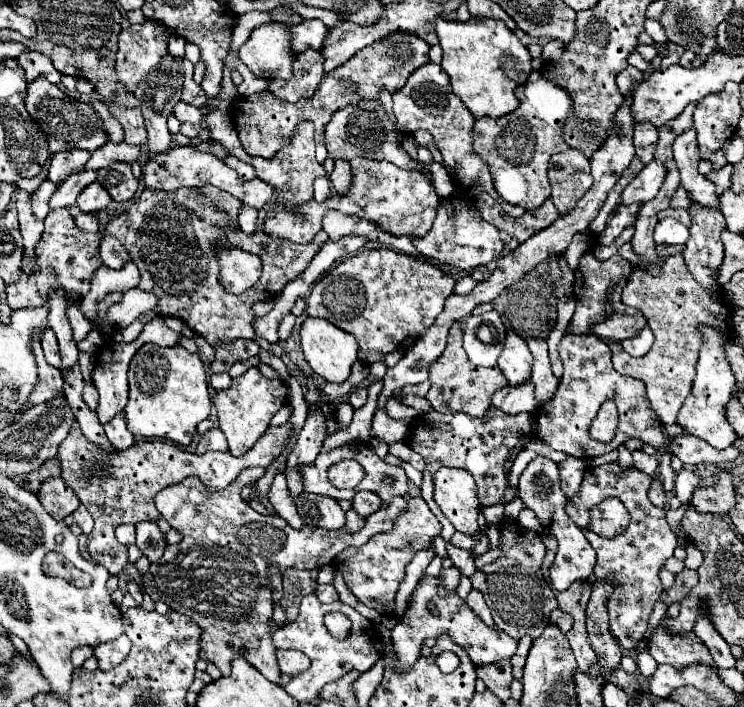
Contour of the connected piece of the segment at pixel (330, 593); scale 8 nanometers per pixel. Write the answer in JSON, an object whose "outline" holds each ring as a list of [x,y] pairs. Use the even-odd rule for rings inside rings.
{"outline":[[[319,585],[317,591],[315,591],[315,595],[317,595],[317,599],[321,599],[323,603],[333,603],[333,601],[339,599],[339,593],[335,591],[333,585]]]}

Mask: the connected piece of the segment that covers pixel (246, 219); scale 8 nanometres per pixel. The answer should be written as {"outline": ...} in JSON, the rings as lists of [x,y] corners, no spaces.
{"outline":[[[243,203],[241,211],[239,211],[239,225],[241,225],[243,233],[253,233],[257,227],[257,209]]]}

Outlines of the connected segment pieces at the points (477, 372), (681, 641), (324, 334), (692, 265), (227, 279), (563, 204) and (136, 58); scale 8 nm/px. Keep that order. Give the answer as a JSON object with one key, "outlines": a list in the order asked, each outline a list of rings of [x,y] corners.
{"outlines":[[[[453,323],[451,331],[449,331],[449,339],[447,339],[447,347],[445,351],[439,355],[439,359],[429,367],[431,373],[431,389],[427,393],[427,401],[431,403],[431,407],[439,413],[457,413],[463,411],[471,417],[483,417],[485,411],[491,405],[491,397],[495,391],[503,389],[507,385],[505,375],[501,373],[499,367],[475,367],[465,351],[463,351],[463,331],[459,323]]],[[[663,627],[655,629],[649,641],[649,653],[657,663],[669,663],[677,671],[695,663],[705,663],[715,667],[715,661],[703,643],[693,641],[689,637],[669,635]]],[[[307,317],[307,321],[301,327],[301,349],[311,369],[329,383],[347,381],[351,375],[351,367],[357,361],[357,339],[351,333],[345,333],[335,325],[327,323],[325,319]]],[[[697,203],[689,207],[689,213],[693,225],[689,229],[691,237],[685,243],[683,259],[695,281],[703,289],[713,289],[715,273],[723,261],[721,233],[725,229],[725,219],[721,211],[713,207],[701,207]]],[[[227,251],[227,255],[219,257],[219,265],[225,291],[235,295],[251,289],[262,272],[260,257],[246,251]]],[[[575,149],[553,155],[549,161],[549,181],[553,189],[551,201],[555,203],[559,217],[565,217],[593,185],[589,159]]],[[[147,21],[143,25],[129,25],[119,35],[117,49],[117,77],[135,91],[137,83],[159,65],[167,55],[167,33],[163,27]]]]}

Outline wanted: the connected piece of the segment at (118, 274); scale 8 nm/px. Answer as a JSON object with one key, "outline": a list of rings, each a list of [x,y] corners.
{"outline":[[[133,261],[127,263],[127,267],[123,267],[119,271],[109,269],[109,267],[101,267],[99,273],[93,275],[89,295],[85,295],[81,301],[81,311],[87,317],[97,317],[95,303],[99,299],[103,299],[111,291],[127,291],[127,289],[133,289],[137,285],[139,285],[139,271],[137,271],[137,265]]]}

